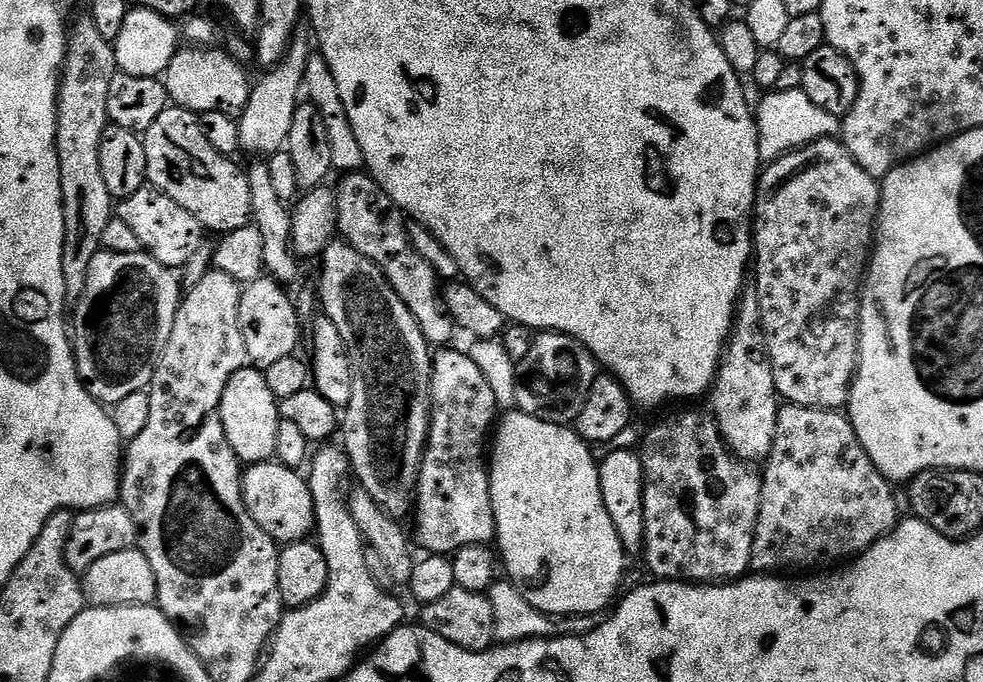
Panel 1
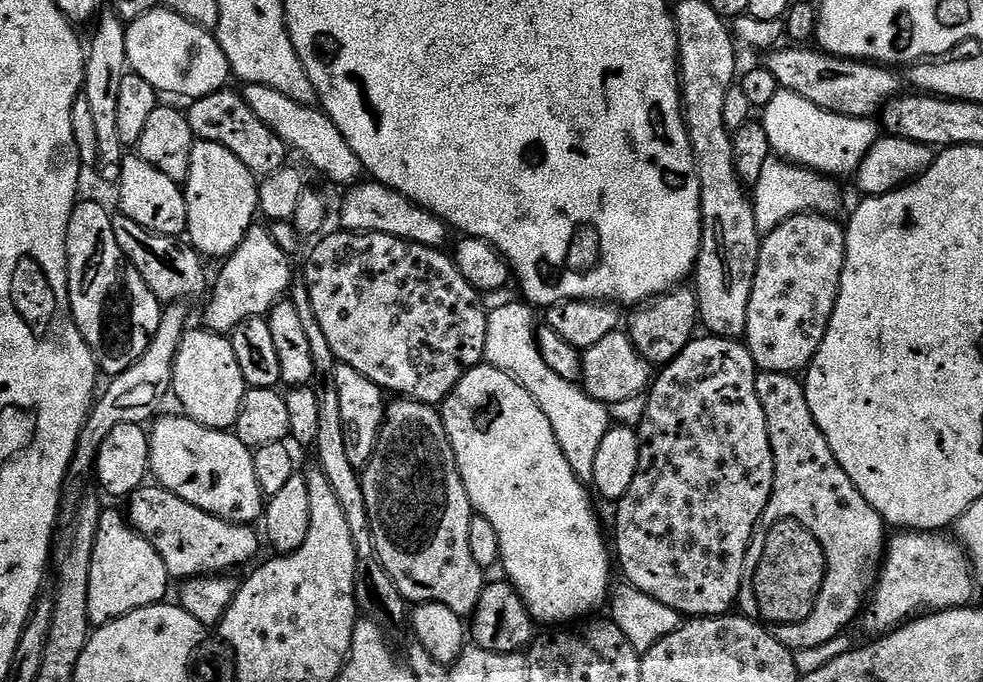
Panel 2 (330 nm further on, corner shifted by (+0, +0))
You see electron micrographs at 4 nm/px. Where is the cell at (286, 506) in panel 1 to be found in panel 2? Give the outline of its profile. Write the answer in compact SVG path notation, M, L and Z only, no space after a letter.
M183 414L164 415L157 415L151 421L148 432L148 470L151 479L159 487L170 490L178 498L190 502L190 506L198 506L198 510L209 512L211 516L228 520L231 524L255 525L264 515L266 497L254 474L253 449L247 448L231 431L207 428Z

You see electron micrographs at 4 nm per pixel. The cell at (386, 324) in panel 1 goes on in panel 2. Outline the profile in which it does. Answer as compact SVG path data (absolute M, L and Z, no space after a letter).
M396 398L393 401L385 407L380 437L360 478L376 553L405 601L413 605L438 602L450 606L454 614L471 617L484 589L486 572L474 562L474 554L470 554L470 522L474 513L446 434L443 415L433 405L417 400Z

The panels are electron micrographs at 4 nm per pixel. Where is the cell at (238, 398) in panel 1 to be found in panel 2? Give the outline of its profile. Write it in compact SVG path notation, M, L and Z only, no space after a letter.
M185 331L178 346L178 354L172 367L171 395L181 404L183 415L207 428L221 430L235 429L238 410L242 402L246 385L242 366L234 358L234 346L227 335L219 332Z

